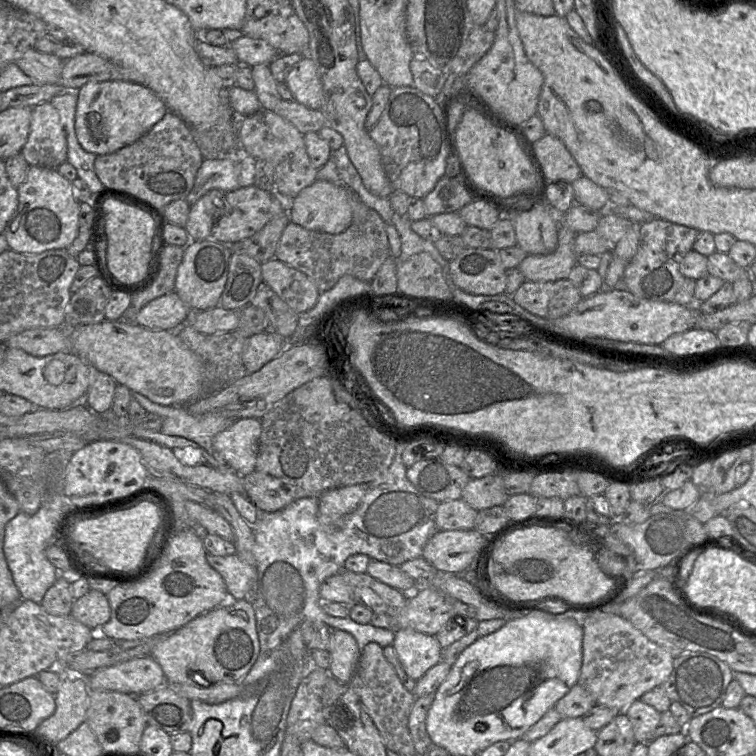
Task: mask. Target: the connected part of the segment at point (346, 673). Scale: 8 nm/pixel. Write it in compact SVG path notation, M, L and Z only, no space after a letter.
M334 630L331 637L330 674L340 683L349 684L356 670L361 650L356 639L348 632Z

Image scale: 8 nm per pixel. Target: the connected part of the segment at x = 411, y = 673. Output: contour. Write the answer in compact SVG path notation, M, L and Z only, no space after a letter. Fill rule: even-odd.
M395 629L392 646L395 648L398 659L407 675L416 681L442 660L443 648L436 637L413 629Z

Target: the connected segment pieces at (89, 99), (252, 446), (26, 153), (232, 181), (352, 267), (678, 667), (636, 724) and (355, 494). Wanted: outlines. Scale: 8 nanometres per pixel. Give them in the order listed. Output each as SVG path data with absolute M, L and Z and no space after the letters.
M89 82L78 91L75 132L82 148L96 155L113 153L132 144L159 122L168 109L148 87L134 82Z
M238 419L213 438L213 451L236 473L247 475L256 470L261 429L260 419Z
M50 102L32 107L29 136L20 153L30 166L57 169L66 161L66 132Z
M240 151L230 152L215 160L203 160L194 185L185 198L189 206L195 204L210 190L224 193L254 184L254 158Z
M373 209L363 225L351 224L339 234L312 231L289 222L282 232L274 258L304 273L320 293L333 288L344 275L371 282L383 263L391 257L386 226L387 223Z
M686 652L674 658L672 673L661 686L672 702L680 703L694 718L721 706L733 679L732 669L716 656L706 652Z
M640 699L634 701L623 712L632 722L637 742L649 743L654 740L653 734L661 719L660 712Z
M355 484L327 490L319 495L318 519L322 524L335 521L353 512L367 492L366 484Z

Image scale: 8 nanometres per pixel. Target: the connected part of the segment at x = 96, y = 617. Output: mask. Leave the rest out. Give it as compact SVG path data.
M90 589L85 595L74 600L70 615L90 629L99 629L111 617L107 595Z

